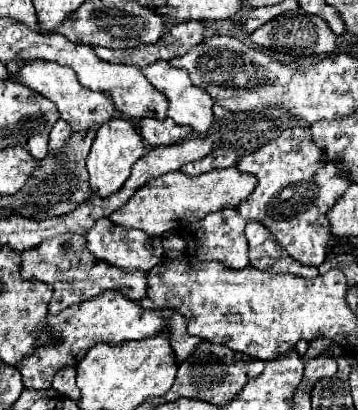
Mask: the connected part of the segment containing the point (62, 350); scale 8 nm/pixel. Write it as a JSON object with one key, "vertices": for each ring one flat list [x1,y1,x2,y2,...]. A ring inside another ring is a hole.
{"vertices":[[105,291,103,295,93,297,81,305,69,307,59,315,47,315,47,325,49,325,49,333,53,333,53,337,57,337,57,341,49,341,49,345,39,345,35,349,35,353,23,357,19,363,19,373,21,373,23,385,27,389,49,389,51,381,59,369,75,367,85,357,87,349,91,349,99,341,117,345,117,343,129,341,129,339,153,337,161,329,169,327,171,347,177,353,179,361,187,359,201,341,199,337,193,337,187,333,187,321,181,313,171,311,171,309,163,309,163,313,161,313,161,309,147,311,137,301,125,299,117,291]]}

